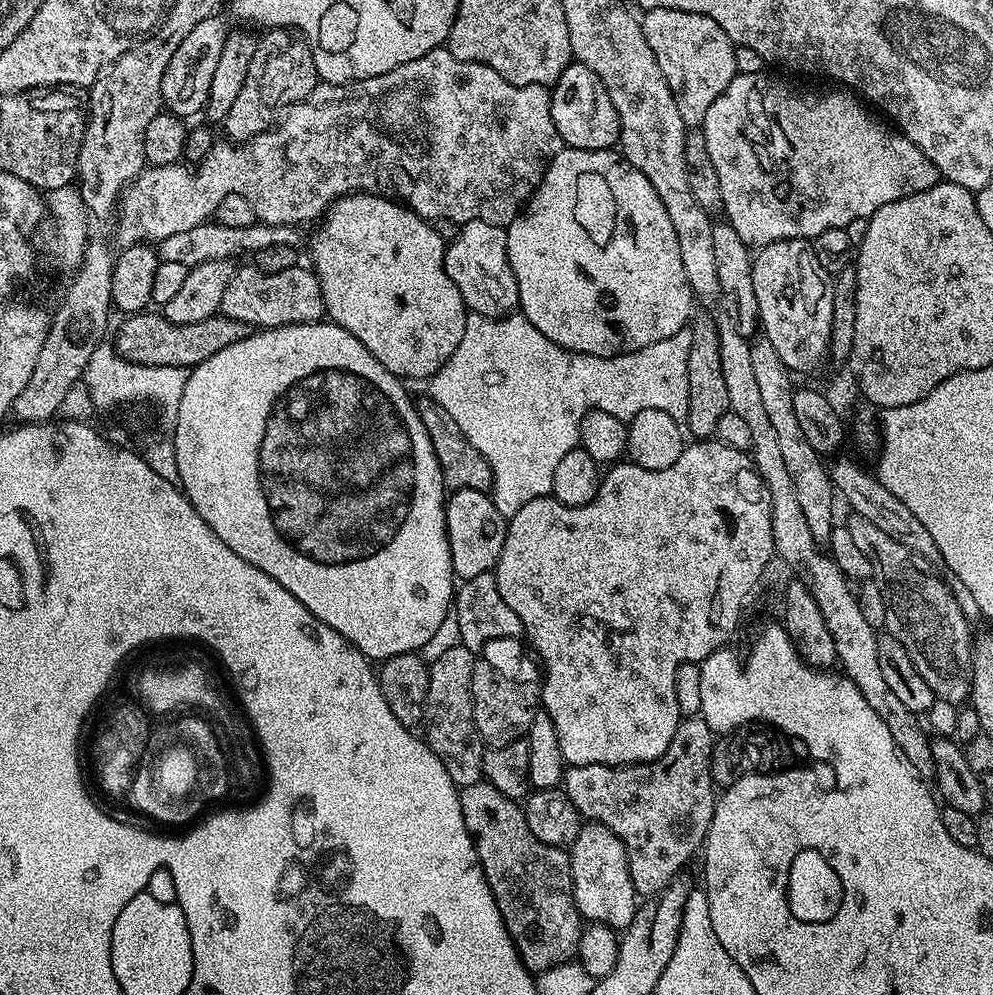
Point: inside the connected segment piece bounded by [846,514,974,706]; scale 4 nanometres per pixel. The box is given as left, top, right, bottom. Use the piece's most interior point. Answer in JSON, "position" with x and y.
{"position":[921,612]}

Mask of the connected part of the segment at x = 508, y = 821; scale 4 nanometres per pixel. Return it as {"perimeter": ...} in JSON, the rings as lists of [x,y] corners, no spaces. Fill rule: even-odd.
{"perimeter":[[[481,778],[474,786],[459,789],[459,793],[466,830],[476,842],[476,853],[484,867],[484,877],[487,878],[494,894],[494,902],[507,923],[508,933],[520,951],[520,959],[533,974],[569,963],[577,955],[582,931],[582,917],[572,896],[571,855],[565,849],[538,842],[538,838],[530,834],[530,826],[526,826],[523,807],[502,794],[502,790],[488,783],[487,779]]]}

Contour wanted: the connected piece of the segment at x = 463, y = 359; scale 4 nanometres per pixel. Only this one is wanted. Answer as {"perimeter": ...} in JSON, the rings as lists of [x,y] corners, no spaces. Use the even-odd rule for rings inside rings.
{"perimeter":[[[519,310],[497,317],[469,311],[458,350],[454,350],[447,362],[430,377],[430,395],[454,422],[458,422],[458,430],[466,434],[474,450],[490,462],[492,501],[505,518],[511,518],[526,506],[526,502],[534,502],[534,498],[551,493],[558,461],[579,445],[579,423],[592,409],[616,415],[625,422],[632,421],[642,410],[662,410],[676,421],[686,420],[689,393],[686,362],[690,359],[691,333],[691,327],[686,326],[678,330],[678,334],[670,334],[670,338],[662,338],[662,342],[621,356],[591,356],[559,348]]]}

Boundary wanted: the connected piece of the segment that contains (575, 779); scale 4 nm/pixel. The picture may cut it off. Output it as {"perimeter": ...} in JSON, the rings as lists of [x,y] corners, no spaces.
{"perimeter":[[[685,716],[680,721],[670,746],[658,758],[645,764],[573,764],[564,773],[562,787],[574,802],[581,817],[588,822],[605,824],[622,842],[628,855],[630,882],[637,897],[651,898],[658,895],[677,879],[684,868],[684,863],[692,855],[699,853],[708,837],[710,822],[716,813],[717,789],[712,782],[710,758],[714,733],[703,716]]]}

